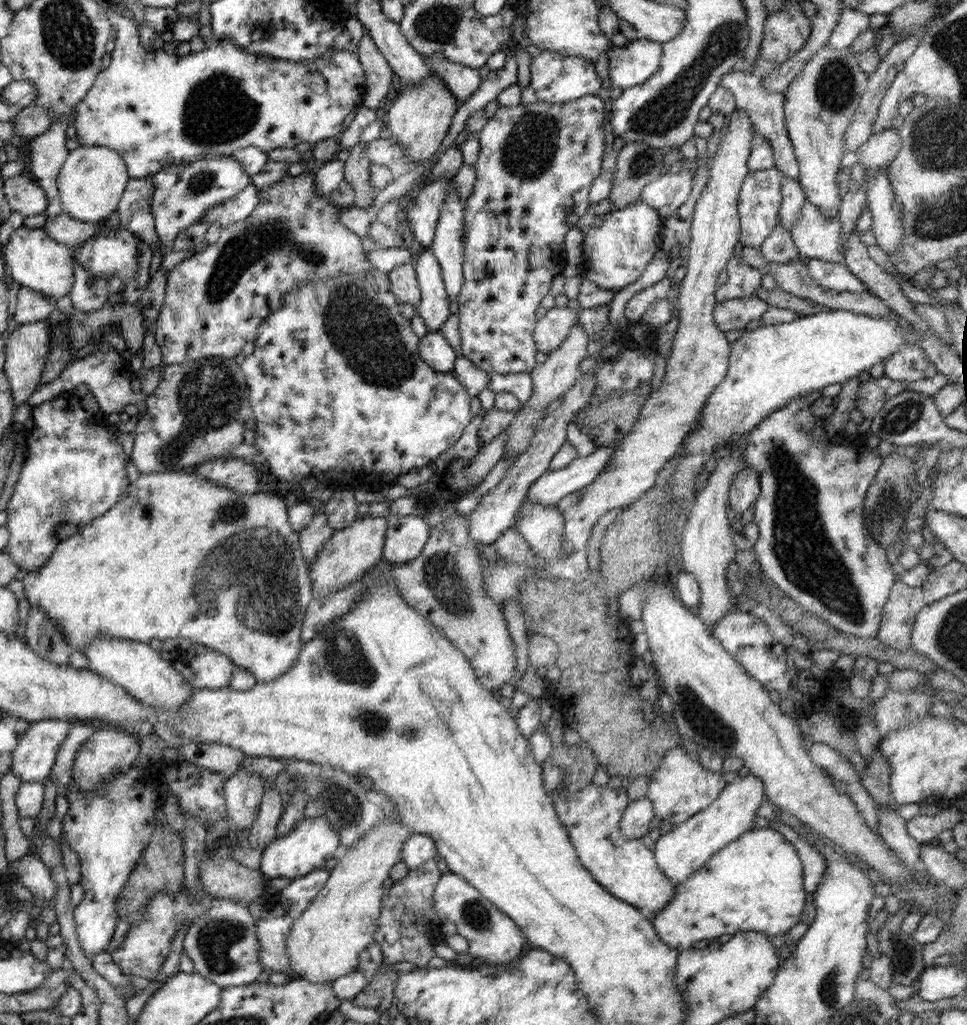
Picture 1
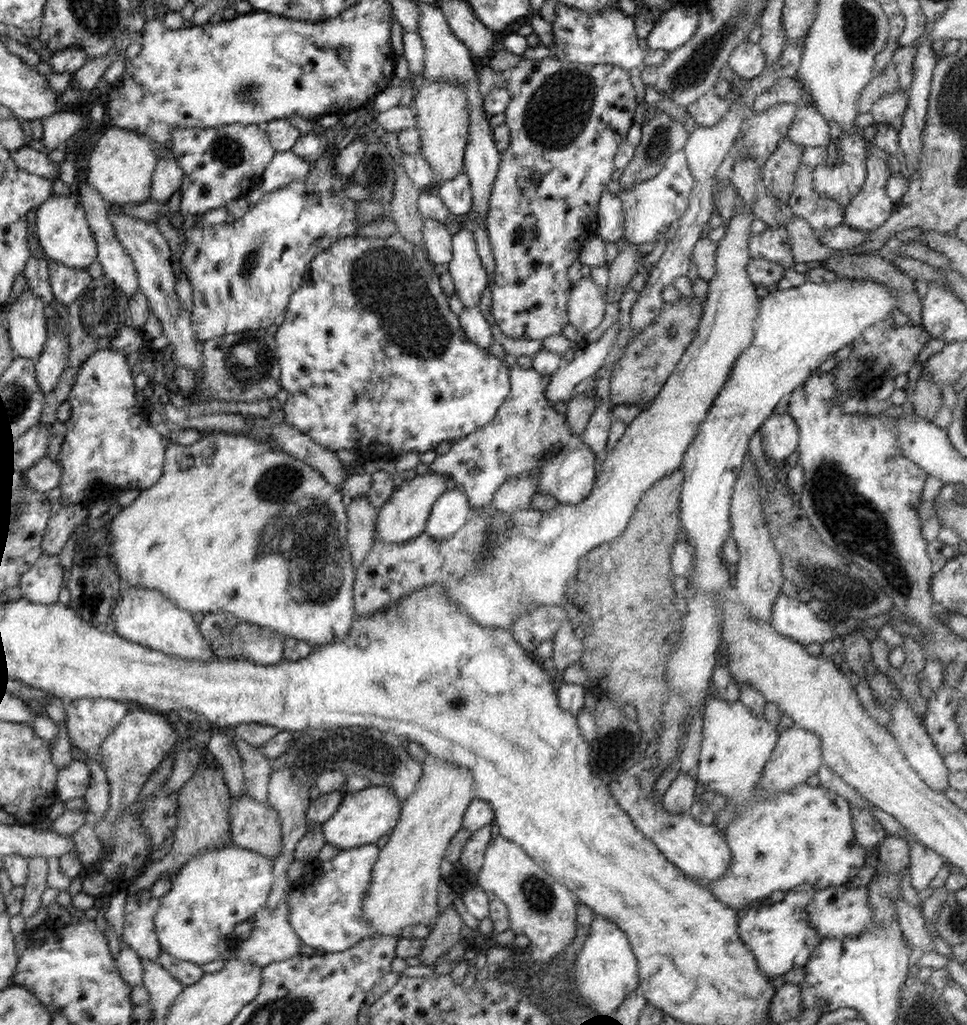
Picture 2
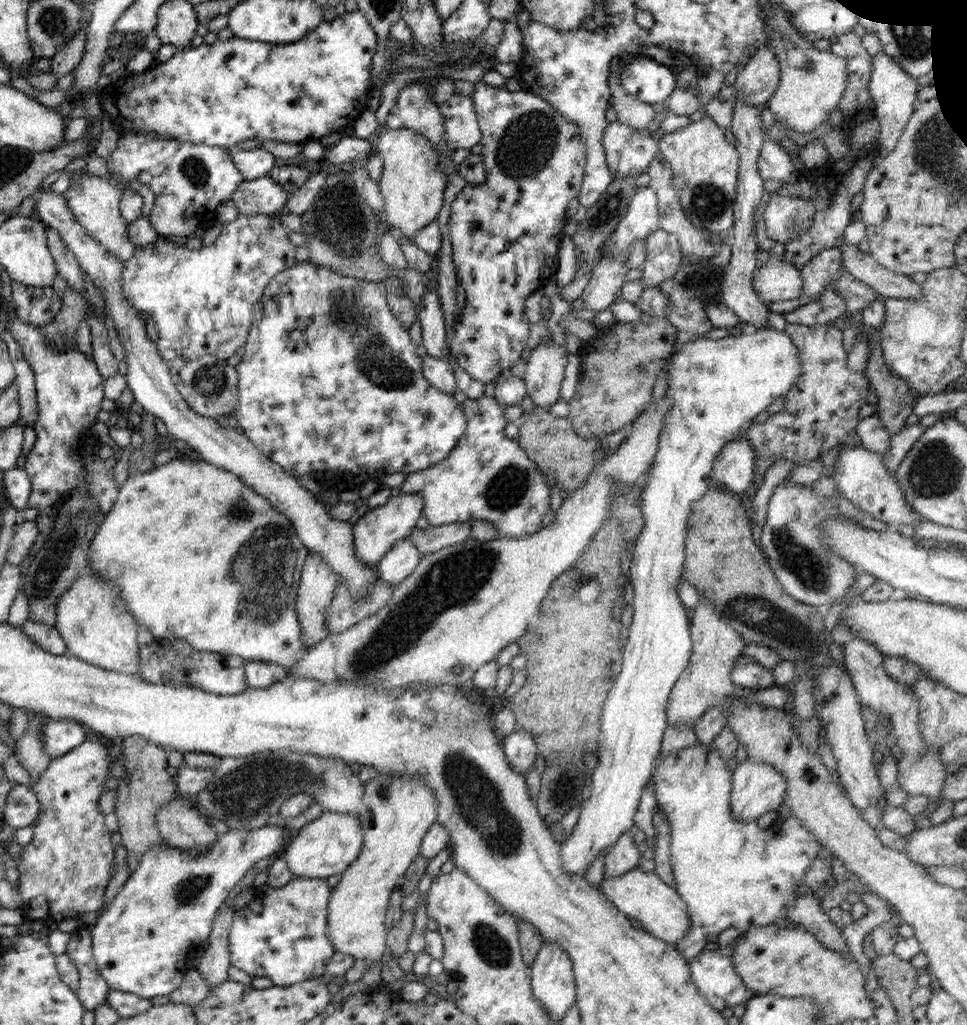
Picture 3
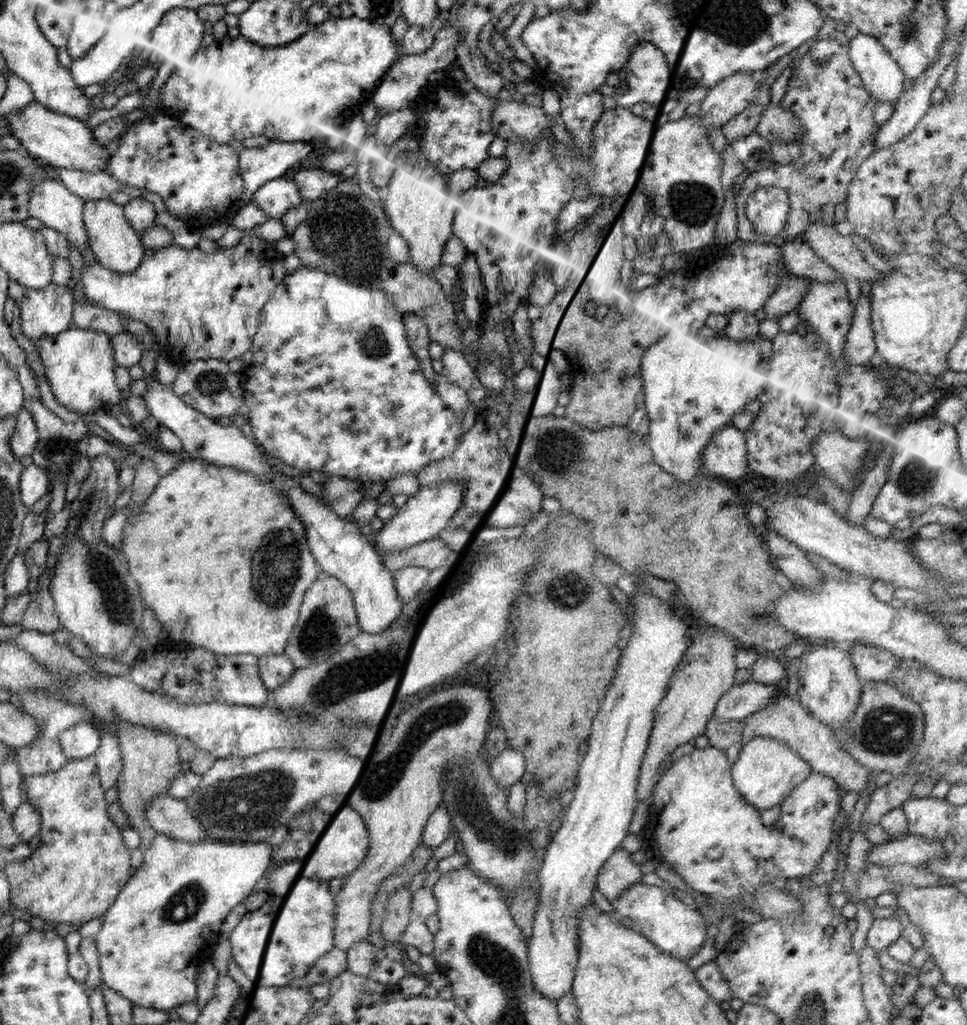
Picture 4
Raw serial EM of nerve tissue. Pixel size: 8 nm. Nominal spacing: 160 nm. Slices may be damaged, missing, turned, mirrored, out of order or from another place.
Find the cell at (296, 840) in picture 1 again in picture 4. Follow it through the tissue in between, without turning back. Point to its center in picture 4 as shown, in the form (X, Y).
(332, 845)

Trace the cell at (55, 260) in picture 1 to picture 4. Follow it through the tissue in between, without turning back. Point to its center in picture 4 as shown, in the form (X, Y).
(22, 252)

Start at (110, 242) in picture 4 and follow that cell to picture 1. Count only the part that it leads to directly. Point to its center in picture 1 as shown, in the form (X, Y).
(93, 180)

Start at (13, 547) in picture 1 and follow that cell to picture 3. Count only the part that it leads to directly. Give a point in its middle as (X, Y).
(70, 396)

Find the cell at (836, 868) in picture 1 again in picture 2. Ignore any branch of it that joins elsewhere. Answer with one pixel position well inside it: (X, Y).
(865, 972)

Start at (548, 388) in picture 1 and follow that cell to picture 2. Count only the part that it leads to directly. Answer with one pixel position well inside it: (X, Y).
(625, 265)

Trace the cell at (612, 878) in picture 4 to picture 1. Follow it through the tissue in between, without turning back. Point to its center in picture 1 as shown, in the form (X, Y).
(636, 822)

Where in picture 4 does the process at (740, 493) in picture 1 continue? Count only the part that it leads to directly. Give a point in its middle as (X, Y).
(726, 457)

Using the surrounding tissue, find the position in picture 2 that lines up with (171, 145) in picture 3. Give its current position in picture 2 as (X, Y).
(202, 119)

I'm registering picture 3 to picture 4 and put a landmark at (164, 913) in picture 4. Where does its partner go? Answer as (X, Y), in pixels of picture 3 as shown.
(153, 908)

